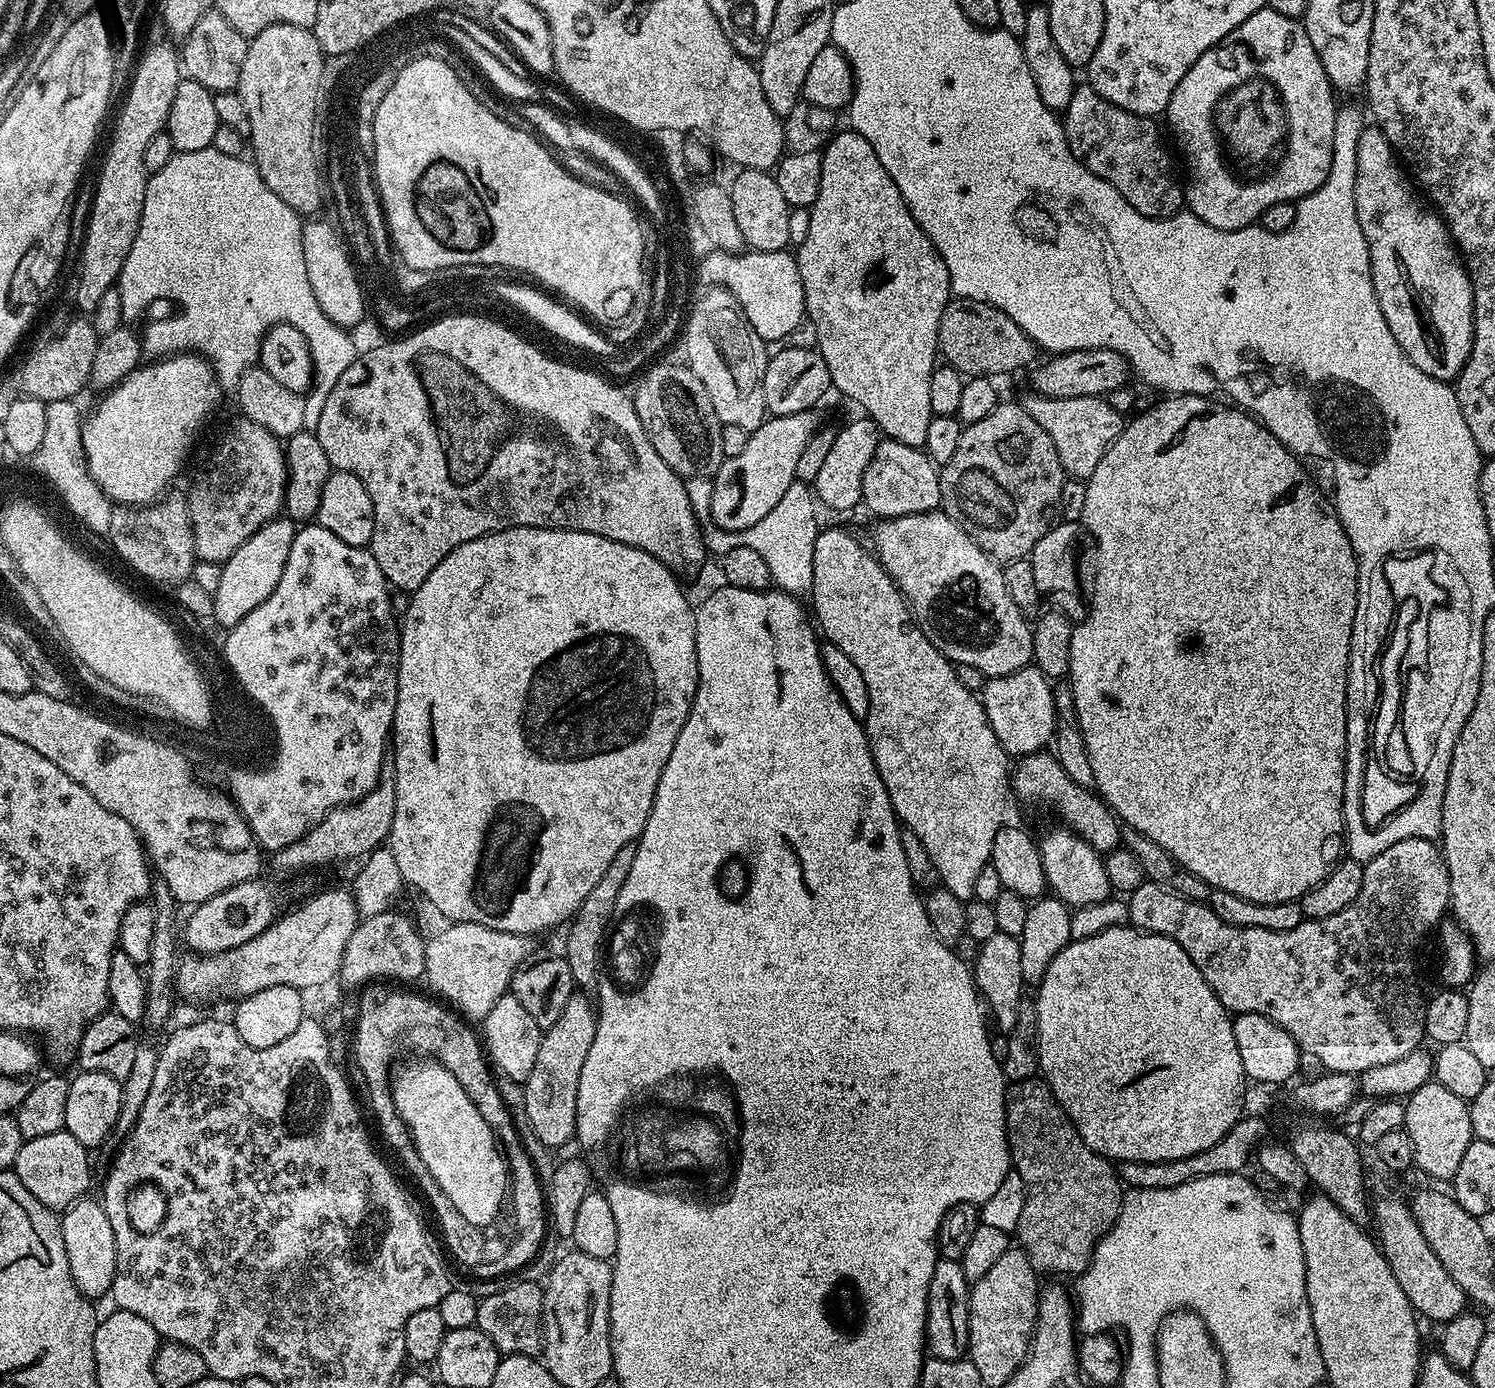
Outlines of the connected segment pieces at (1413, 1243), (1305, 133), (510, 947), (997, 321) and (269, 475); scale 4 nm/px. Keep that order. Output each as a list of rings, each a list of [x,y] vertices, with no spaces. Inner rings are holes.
[[[1384,1196],[1380,1201],[1373,1203],[1370,1216],[1376,1220],[1376,1232],[1381,1252],[1384,1253],[1390,1270],[1394,1270],[1394,1278],[1398,1278],[1398,1286],[1406,1298],[1410,1298],[1412,1311],[1424,1316],[1428,1320],[1453,1320],[1458,1314],[1466,1310],[1466,1297],[1458,1282],[1446,1274],[1446,1266],[1438,1262],[1438,1254],[1430,1250],[1426,1237],[1422,1234],[1420,1224],[1412,1216],[1411,1207],[1392,1196]]]
[[[1267,6],[1250,14],[1250,18],[1242,22],[1242,26],[1234,29],[1221,44],[1215,44],[1213,48],[1206,50],[1206,54],[1202,54],[1202,58],[1198,58],[1198,62],[1194,62],[1194,66],[1186,70],[1186,78],[1178,82],[1168,103],[1166,119],[1172,127],[1173,134],[1176,135],[1177,142],[1180,143],[1181,150],[1184,151],[1184,160],[1188,163],[1188,180],[1186,176],[1184,189],[1187,211],[1193,212],[1198,218],[1202,218],[1202,222],[1218,230],[1238,230],[1255,225],[1260,215],[1270,206],[1274,206],[1274,202],[1299,202],[1314,190],[1318,190],[1318,186],[1322,186],[1330,174],[1334,150],[1334,122],[1338,111],[1335,98],[1337,99],[1332,84],[1328,81],[1326,70],[1322,70],[1322,62],[1314,46],[1310,46],[1310,38],[1299,19],[1276,12]]]
[[[454,922],[446,927],[425,943],[425,981],[428,980],[445,1001],[450,1000],[461,1017],[482,1022],[494,1002],[509,991],[516,967],[533,955],[533,937],[490,930],[490,926],[478,926],[474,922]]]
[[[953,298],[942,310],[942,322],[938,326],[938,352],[946,359],[947,367],[956,368],[965,377],[987,376],[997,378],[1007,372],[1024,368],[1038,355],[1036,343],[1028,337],[1000,308],[986,302]]]
[[[236,418],[225,430],[224,437],[217,442],[216,449],[212,452],[208,469],[193,482],[192,489],[186,492],[197,560],[223,565],[230,554],[234,554],[234,550],[238,550],[246,538],[250,538],[250,534],[281,515],[288,485],[288,463],[284,449],[281,437],[272,434],[266,426],[258,426],[258,422]]]

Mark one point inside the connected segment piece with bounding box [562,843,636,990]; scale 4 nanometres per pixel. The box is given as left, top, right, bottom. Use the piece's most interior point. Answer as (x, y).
(586, 929)

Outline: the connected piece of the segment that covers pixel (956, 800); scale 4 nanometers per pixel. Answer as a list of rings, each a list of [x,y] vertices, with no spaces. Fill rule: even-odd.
[[[824,526],[819,529],[817,541],[814,542],[813,586],[810,599],[812,599],[810,612],[823,639],[827,643],[838,646],[838,650],[844,651],[854,662],[854,666],[858,666],[858,670],[866,682],[866,691],[870,694],[870,710],[867,718],[862,721],[864,733],[868,736],[874,766],[886,786],[886,794],[890,794],[890,802],[896,812],[897,821],[907,831],[918,834],[918,838],[922,838],[922,846],[926,846],[926,854],[930,854],[930,862],[934,862],[934,870],[938,870],[940,875],[939,883],[946,890],[950,890],[950,894],[954,894],[954,898],[965,902],[973,899],[974,882],[977,881],[982,866],[986,866],[991,861],[994,834],[998,834],[998,830],[1005,827],[1004,811],[1008,808],[1008,796],[1010,800],[1010,764],[1008,768],[1010,757],[1002,746],[1002,742],[998,742],[998,734],[994,734],[994,730],[986,718],[986,710],[982,706],[979,695],[962,686],[956,673],[956,665],[946,659],[936,649],[934,642],[930,642],[930,638],[926,638],[923,630],[916,625],[912,610],[908,607],[908,601],[901,594],[900,587],[892,581],[890,574],[876,559],[875,551],[871,547],[864,548],[863,542],[858,537],[851,536],[844,528],[826,528]]]

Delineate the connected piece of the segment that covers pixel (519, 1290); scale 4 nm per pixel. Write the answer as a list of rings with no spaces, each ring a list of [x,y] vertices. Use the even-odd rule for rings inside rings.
[[[517,1278],[513,1284],[500,1286],[496,1293],[483,1296],[478,1300],[476,1327],[494,1342],[494,1346],[504,1356],[539,1357],[544,1347],[544,1289],[539,1283]]]

